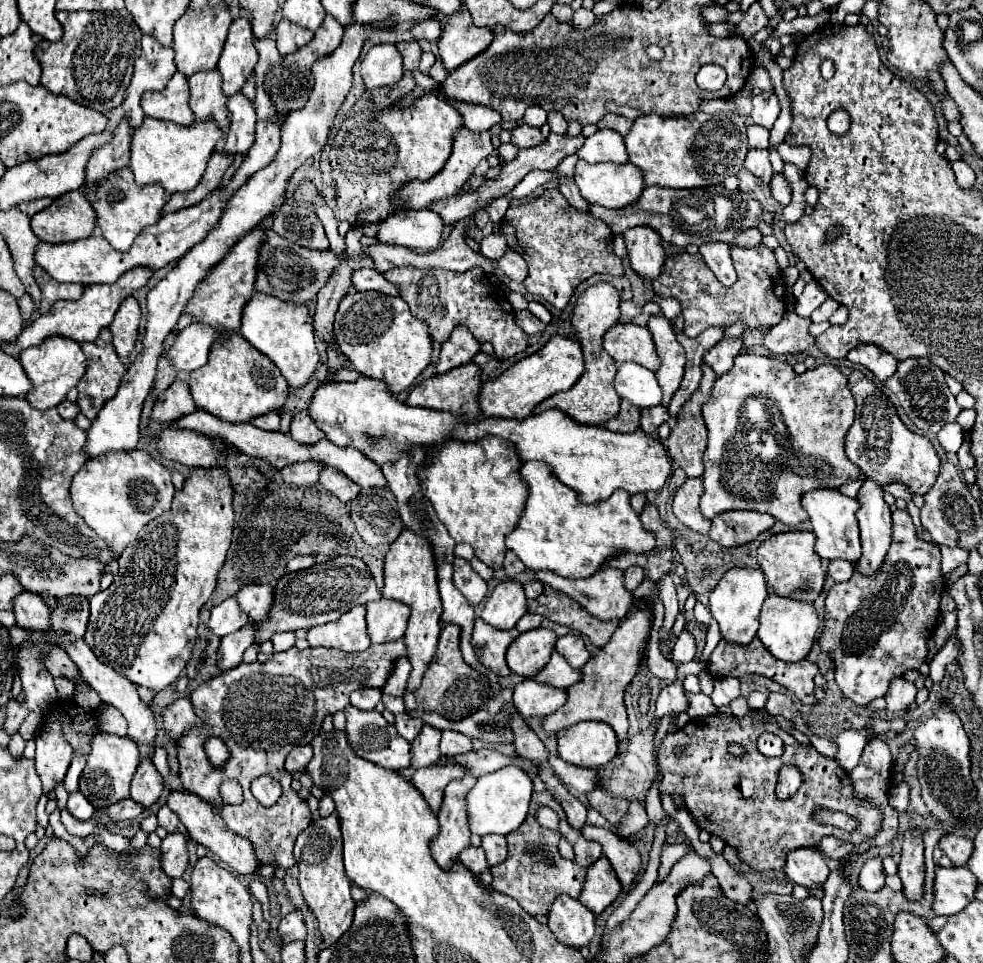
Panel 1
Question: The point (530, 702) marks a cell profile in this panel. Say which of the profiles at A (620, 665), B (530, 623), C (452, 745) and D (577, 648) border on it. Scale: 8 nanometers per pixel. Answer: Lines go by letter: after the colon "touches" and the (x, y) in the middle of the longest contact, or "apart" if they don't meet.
A: touches (557, 708)
B: apart
C: apart
D: apart

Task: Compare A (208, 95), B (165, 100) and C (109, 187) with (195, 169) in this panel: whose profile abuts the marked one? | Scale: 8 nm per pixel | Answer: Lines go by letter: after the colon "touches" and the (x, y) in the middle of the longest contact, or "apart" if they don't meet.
A: touches (214, 120)
B: touches (169, 120)
C: touches (146, 184)

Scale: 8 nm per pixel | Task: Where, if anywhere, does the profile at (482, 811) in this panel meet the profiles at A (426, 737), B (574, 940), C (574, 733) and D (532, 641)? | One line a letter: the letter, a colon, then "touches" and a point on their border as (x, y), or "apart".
A: apart
B: apart
C: apart
D: apart

